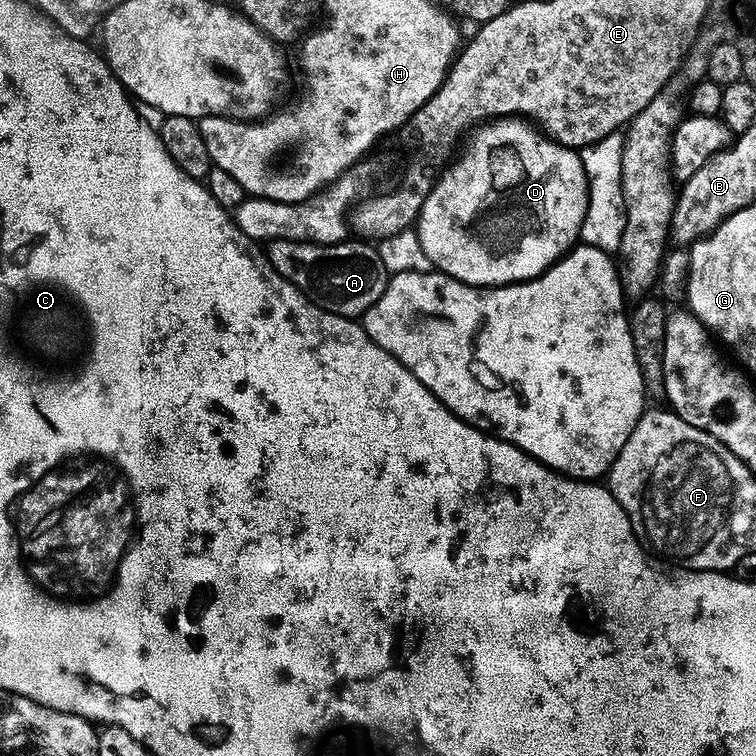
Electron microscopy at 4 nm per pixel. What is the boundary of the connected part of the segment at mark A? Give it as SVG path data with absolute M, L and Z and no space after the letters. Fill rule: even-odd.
M355 238L341 240L338 244L269 240L266 255L273 272L282 274L282 278L289 280L305 298L335 316L363 317L364 311L382 298L390 279L386 266L382 266L379 251Z

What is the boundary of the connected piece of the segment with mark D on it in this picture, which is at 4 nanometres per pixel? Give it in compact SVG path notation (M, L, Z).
M502 118L483 128L486 129L473 140L472 145L468 148L468 153L460 161L457 162L456 160L449 163L443 173L445 176L442 177L443 175L441 175L435 181L420 210L419 219L414 224L414 230L418 234L422 248L426 250L426 256L430 258L435 271L444 272L448 276L453 276L455 280L472 284L476 288L494 288L501 284L518 284L532 280L535 276L541 276L550 265L555 264L563 253L569 251L581 239L580 226L587 211L588 184L577 149L567 148L557 144L555 140L549 140L543 132L532 127L529 123Z

